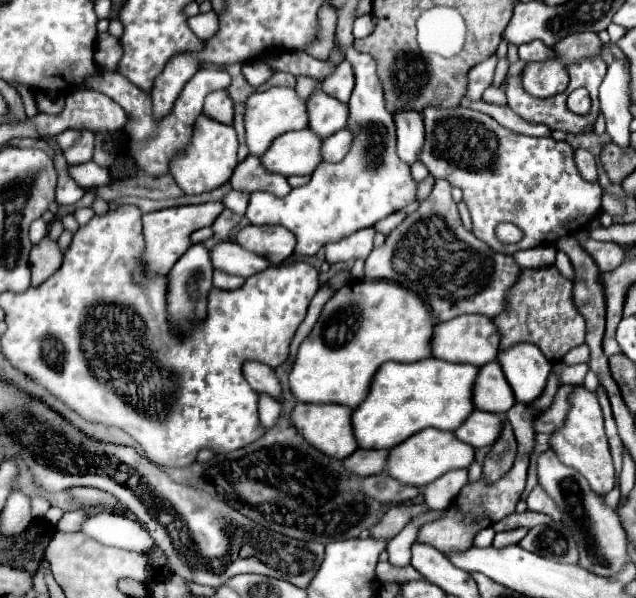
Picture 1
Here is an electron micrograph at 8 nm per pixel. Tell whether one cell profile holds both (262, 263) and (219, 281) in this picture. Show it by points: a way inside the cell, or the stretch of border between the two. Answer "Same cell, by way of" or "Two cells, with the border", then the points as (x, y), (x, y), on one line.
Two cells, with the border (215, 271), (222, 271), (229, 275), (241, 276), (245, 279)

